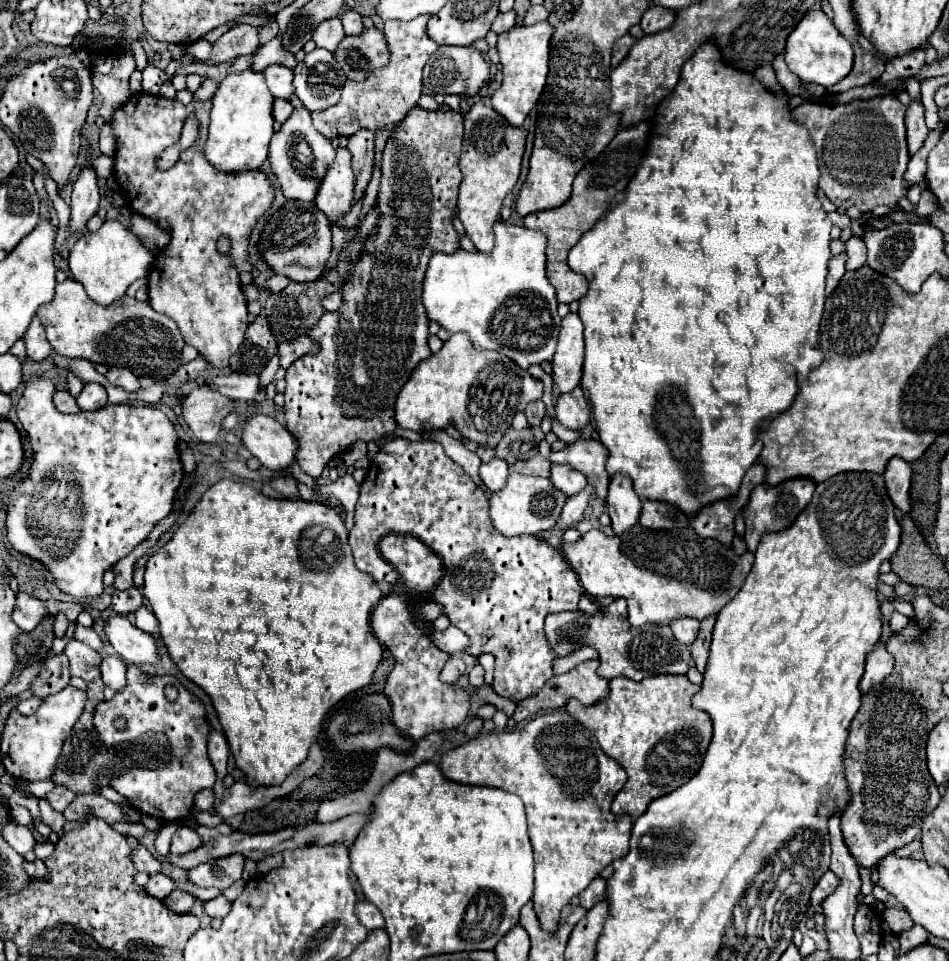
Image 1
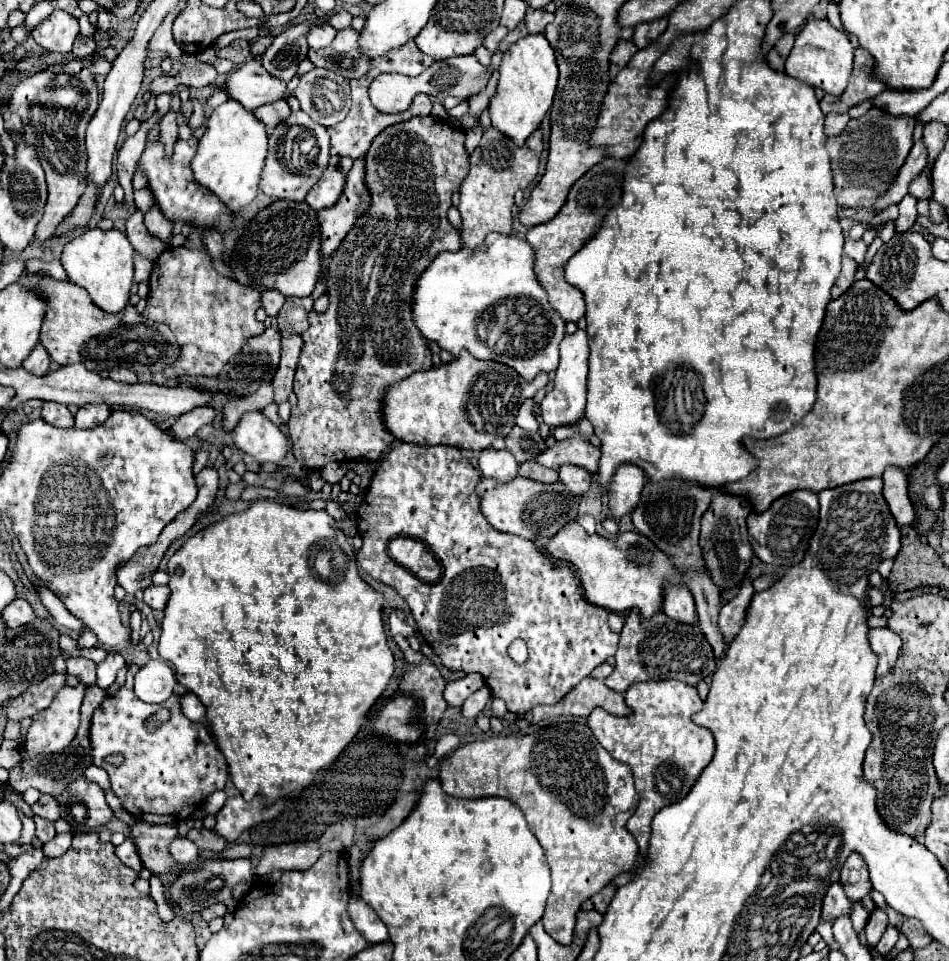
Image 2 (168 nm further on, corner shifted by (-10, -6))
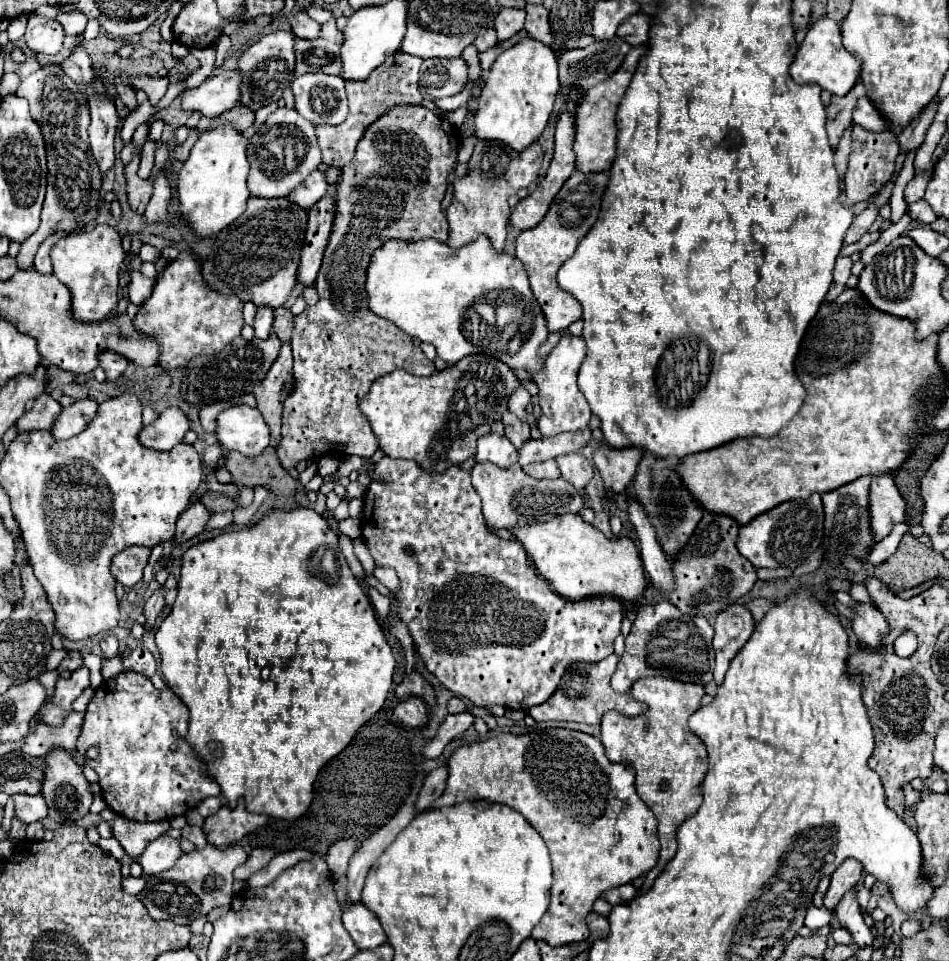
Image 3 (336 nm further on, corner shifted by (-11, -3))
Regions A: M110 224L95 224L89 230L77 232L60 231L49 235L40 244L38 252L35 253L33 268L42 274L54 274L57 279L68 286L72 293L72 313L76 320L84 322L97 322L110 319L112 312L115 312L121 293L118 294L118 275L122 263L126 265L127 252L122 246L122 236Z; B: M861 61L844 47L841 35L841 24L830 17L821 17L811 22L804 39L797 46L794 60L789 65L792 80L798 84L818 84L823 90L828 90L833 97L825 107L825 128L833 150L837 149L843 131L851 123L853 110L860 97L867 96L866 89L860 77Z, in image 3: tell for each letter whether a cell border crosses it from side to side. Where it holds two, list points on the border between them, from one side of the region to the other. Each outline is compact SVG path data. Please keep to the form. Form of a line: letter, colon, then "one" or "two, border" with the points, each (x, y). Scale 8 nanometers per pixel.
A: two, border (75, 232), (61, 238), (49, 250), (53, 273)
B: two, border (859, 76), (847, 93), (841, 96), (833, 96)

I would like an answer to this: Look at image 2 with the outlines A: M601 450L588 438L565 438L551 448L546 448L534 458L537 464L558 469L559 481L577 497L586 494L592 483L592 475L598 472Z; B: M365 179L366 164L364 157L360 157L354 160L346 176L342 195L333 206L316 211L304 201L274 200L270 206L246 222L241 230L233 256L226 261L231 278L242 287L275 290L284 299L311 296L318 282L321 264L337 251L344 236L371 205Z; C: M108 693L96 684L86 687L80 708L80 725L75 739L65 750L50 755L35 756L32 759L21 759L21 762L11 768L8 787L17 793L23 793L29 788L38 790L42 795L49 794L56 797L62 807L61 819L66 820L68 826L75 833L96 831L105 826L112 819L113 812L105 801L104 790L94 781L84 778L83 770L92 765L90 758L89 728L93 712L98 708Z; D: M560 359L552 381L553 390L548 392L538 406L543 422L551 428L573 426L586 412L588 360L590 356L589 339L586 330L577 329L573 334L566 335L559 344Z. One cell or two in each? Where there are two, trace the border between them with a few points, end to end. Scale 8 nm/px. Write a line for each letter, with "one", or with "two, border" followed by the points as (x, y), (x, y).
A: two, border (558, 469), (563, 464), (574, 464), (584, 467), (591, 475)
B: two, border (316, 211), (319, 236), (321, 238), (321, 258), (323, 260)
C: two, border (83, 777), (73, 779), (61, 793), (55, 796)
D: one

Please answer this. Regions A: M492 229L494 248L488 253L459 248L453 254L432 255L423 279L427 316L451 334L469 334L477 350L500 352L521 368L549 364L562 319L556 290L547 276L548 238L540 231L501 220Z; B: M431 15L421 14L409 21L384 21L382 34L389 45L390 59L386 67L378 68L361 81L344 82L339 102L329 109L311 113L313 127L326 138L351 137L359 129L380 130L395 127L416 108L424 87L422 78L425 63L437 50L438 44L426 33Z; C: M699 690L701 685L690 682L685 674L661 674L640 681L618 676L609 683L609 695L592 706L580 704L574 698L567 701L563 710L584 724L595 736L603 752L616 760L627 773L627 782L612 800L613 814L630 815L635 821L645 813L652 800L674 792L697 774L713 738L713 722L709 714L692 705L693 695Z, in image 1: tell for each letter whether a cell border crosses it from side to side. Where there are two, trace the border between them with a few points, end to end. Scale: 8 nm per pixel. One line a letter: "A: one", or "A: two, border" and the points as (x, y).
A: one
B: one
C: one

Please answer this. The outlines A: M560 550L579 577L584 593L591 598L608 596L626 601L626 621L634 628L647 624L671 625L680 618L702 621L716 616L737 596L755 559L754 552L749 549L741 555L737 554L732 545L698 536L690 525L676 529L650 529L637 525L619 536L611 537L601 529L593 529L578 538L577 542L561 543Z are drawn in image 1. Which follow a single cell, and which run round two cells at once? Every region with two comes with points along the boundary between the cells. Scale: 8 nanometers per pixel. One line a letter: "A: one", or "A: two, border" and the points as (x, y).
A: one

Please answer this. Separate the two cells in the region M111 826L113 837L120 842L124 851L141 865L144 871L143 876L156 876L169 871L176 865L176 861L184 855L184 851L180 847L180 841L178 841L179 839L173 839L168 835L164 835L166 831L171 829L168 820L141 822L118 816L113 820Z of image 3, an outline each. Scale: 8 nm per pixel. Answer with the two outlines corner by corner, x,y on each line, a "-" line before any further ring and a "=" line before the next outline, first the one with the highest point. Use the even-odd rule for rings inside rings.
122,816
116,817
111,826
113,837
120,842
124,851
134,860
144,853
144,849
147,849
152,841
171,829
168,820
141,822
125,819
=
161,835
144,849
144,853
135,859
144,871
143,876
156,876
176,865
176,861
184,855
178,840
168,835

